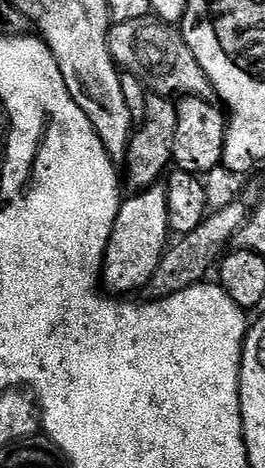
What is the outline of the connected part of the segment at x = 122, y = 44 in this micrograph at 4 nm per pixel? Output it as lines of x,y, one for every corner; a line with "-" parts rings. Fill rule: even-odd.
141,16
128,22
117,22
111,27
106,41
119,69
135,76
154,96
199,96
201,100
210,100
215,95
210,79
204,74
200,62
196,62
196,54
192,54
181,31
163,20

